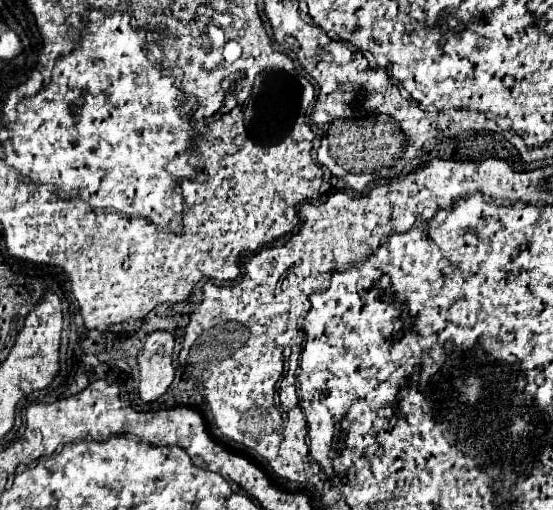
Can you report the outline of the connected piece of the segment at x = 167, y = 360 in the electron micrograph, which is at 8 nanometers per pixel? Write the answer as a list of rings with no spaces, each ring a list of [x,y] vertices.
[[[154,331],[152,335],[148,335],[144,347],[140,349],[138,395],[144,403],[156,401],[172,385],[174,381],[172,349],[174,349],[174,337],[168,331]]]

